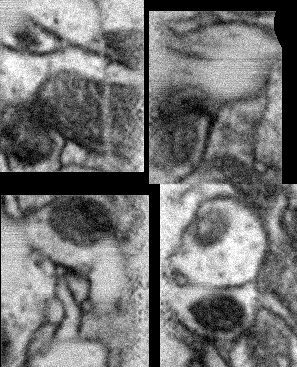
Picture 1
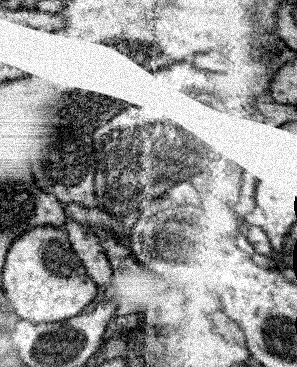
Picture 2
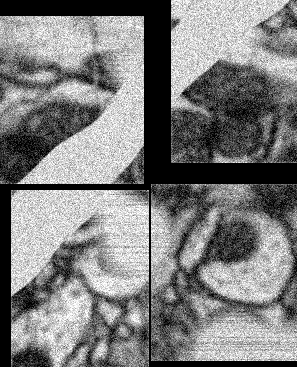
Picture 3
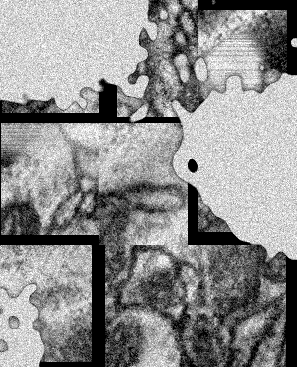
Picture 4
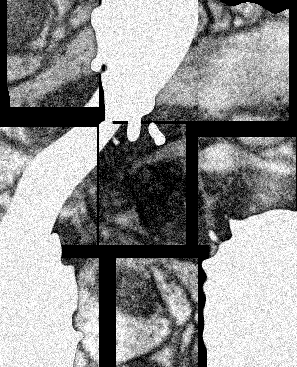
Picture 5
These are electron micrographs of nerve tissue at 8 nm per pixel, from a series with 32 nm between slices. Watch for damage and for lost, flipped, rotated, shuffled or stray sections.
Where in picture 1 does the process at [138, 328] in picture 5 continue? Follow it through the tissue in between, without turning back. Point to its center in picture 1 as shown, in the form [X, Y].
[224, 247]

